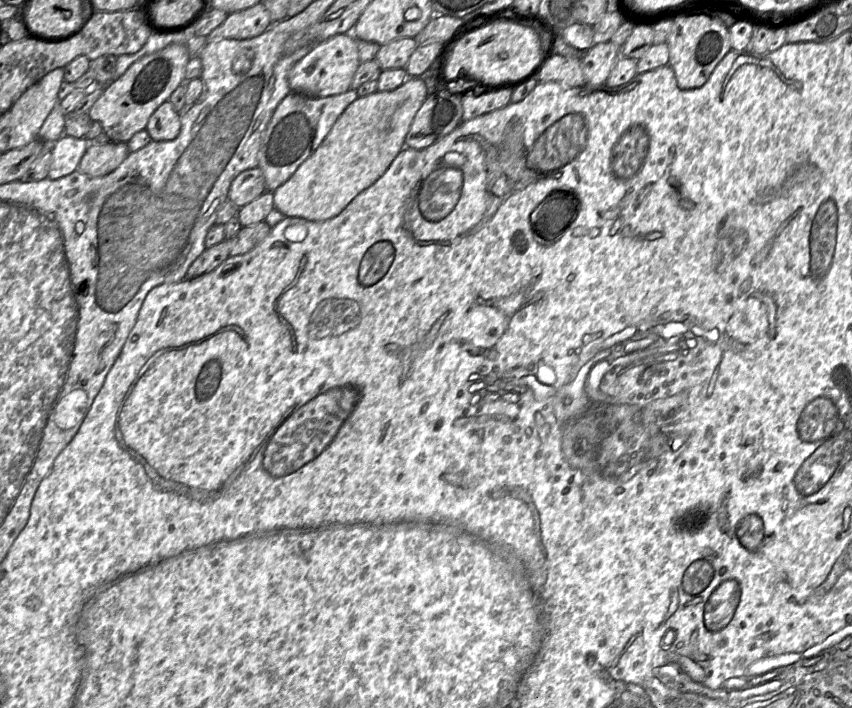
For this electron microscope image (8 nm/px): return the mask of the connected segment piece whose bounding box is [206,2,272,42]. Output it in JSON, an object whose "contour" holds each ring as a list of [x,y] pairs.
{"contour":[[[263,2],[228,14],[225,21],[209,34],[207,42],[223,39],[245,40],[263,34],[272,24],[270,12]]]}

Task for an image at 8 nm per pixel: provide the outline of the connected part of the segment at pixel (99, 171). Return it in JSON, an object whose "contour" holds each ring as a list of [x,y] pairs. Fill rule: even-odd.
{"contour":[[[127,142],[89,145],[77,170],[91,177],[105,176],[114,171],[129,154]]]}

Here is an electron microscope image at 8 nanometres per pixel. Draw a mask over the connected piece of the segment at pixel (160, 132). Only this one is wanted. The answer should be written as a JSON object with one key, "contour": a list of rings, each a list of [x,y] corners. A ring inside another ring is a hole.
{"contour":[[[166,101],[150,116],[145,130],[153,141],[169,141],[177,137],[180,128],[181,114]]]}

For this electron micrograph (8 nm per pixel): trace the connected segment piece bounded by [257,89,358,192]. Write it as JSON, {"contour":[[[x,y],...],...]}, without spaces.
{"contour":[[[353,89],[335,96],[321,98],[290,92],[278,104],[265,130],[258,154],[257,167],[263,172],[266,191],[275,191],[293,175],[297,168],[320,146],[343,111],[357,98],[357,92]]]}

